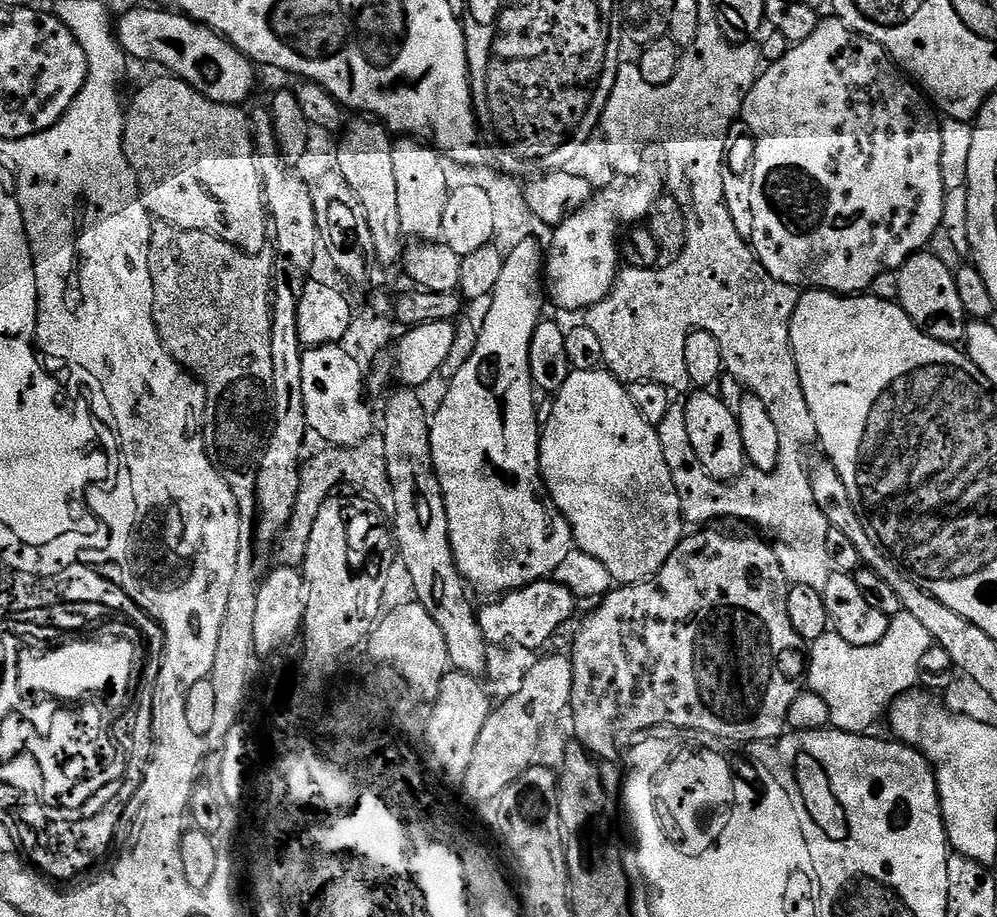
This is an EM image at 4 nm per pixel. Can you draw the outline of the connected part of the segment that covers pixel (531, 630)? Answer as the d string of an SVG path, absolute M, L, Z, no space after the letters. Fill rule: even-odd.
M549 578L493 599L485 608L479 609L478 615L482 634L489 645L511 646L534 652L575 614L576 607L578 601L572 592Z

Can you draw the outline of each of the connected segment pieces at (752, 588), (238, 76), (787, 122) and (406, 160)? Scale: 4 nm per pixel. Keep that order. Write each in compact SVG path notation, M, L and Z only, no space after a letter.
M716 522L701 527L685 535L679 546L666 558L666 566L658 574L641 584L626 584L613 587L607 596L595 605L596 608L580 624L576 637L572 640L570 659L572 669L576 671L576 685L572 688L570 717L575 739L592 753L593 757L603 760L613 759L612 735L615 732L647 733L655 724L665 724L668 730L687 730L692 734L705 732L708 736L717 736L720 742L772 742L785 735L788 723L790 702L802 690L806 680L806 641L790 626L788 613L788 589L786 574L774 554L771 543L763 535L757 534L747 523Z
M132 8L121 20L119 17L115 21L116 41L123 48L125 57L132 59L133 56L136 60L153 60L154 63L161 64L164 67L161 69L165 73L185 80L191 88L198 90L206 98L210 98L210 102L247 105L247 100L251 98L252 91L256 88L255 70L257 69L253 61L213 28L205 28L203 24L197 24L195 20L191 20L182 12L161 8Z
M821 19L820 25L814 34L810 34L810 38L806 38L806 42L791 45L785 56L771 61L757 76L750 94L744 99L748 104L748 124L752 124L752 132L760 136L760 152L756 155L756 163L760 166L760 173L756 175L758 188L752 188L752 208L756 208L756 245L752 251L775 280L790 284L797 290L864 294L871 289L878 274L896 272L915 252L925 251L935 231L945 223L944 136L936 121L937 113L930 107L929 101L919 87L897 67L884 47L875 44L870 38L859 36L840 19L831 19Z
M400 138L392 145L394 154L394 175L398 186L398 211L405 237L416 242L436 242L441 239L442 214L446 214L446 202L450 191L448 172L444 169L445 157L441 156L431 144L415 138Z

